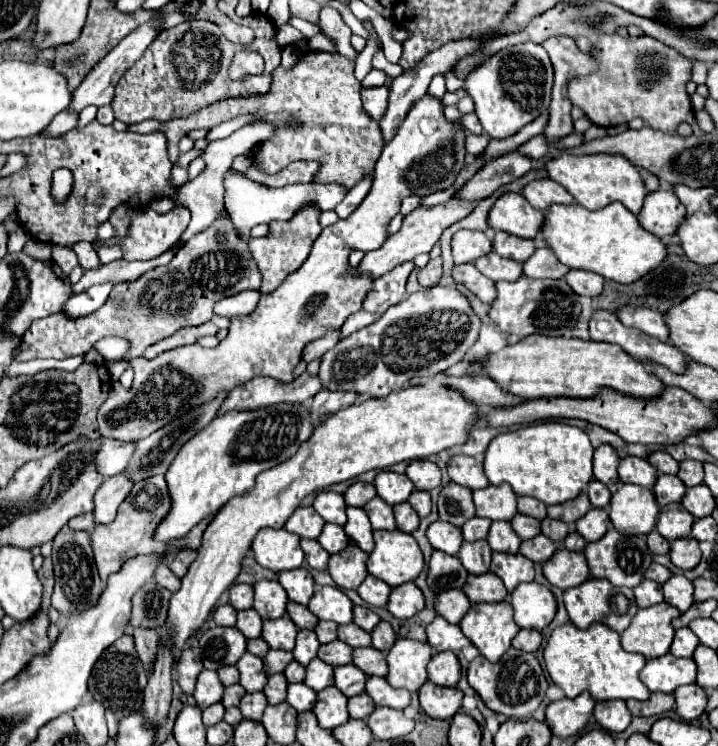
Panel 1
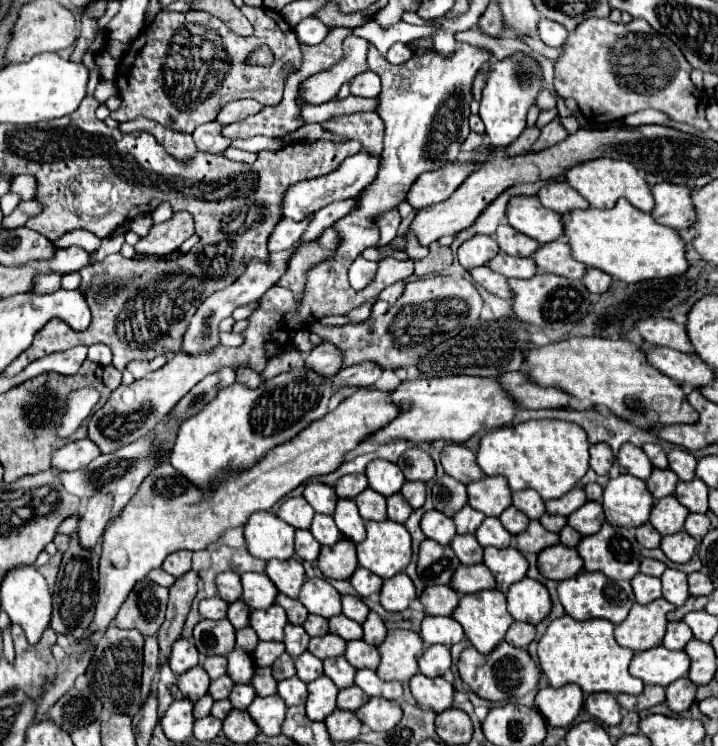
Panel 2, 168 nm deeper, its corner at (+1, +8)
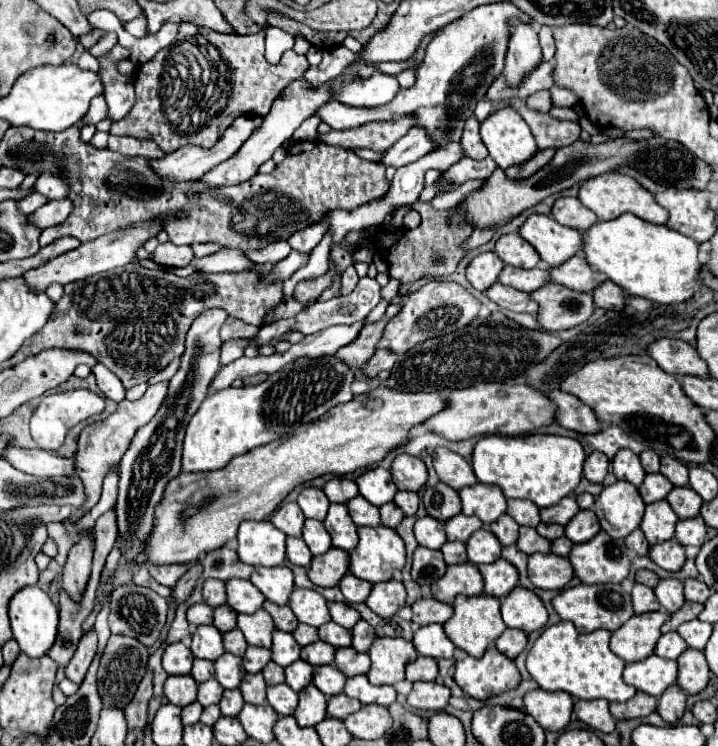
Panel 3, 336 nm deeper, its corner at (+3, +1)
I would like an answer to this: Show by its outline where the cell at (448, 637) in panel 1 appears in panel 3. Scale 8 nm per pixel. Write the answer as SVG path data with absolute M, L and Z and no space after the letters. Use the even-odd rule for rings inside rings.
M433 623L429 627L419 627L413 637L413 645L419 655L427 655L433 659L451 659L455 645L445 637L441 625Z

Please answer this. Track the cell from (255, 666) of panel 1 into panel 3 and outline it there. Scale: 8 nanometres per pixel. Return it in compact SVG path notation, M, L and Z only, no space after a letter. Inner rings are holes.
M223 653L215 661L215 679L225 689L237 689L245 671L241 669L241 657L235 657L231 653Z

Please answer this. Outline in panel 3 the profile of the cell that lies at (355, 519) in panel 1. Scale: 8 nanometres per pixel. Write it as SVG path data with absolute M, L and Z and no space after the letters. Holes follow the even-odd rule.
M333 503L329 507L329 513L327 513L323 525L329 531L331 543L335 547L341 547L341 549L347 549L347 551L353 551L357 547L357 541L359 541L357 525L349 517L345 505L335 505Z

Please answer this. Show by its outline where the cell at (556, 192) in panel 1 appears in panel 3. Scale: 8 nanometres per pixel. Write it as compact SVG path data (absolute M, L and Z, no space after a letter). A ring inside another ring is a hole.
M565 197L559 199L551 211L553 219L559 221L565 227L577 229L577 231L587 231L591 229L591 225L597 223L597 217L591 213L591 209L587 209L579 199L575 197Z

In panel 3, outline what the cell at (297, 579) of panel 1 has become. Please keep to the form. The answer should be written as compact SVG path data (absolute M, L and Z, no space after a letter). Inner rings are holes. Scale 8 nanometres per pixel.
M255 567L251 583L265 595L267 601L275 605L287 605L293 591L293 573L289 567Z

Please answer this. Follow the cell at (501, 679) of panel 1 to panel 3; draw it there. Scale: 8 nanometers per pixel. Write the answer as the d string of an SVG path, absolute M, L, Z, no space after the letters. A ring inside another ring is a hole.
M491 645L483 657L465 657L455 661L455 683L473 699L489 699L503 691L515 689L521 675L515 663Z

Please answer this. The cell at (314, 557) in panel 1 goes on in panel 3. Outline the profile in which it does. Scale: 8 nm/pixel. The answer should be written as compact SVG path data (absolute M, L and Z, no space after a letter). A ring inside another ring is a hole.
M287 537L287 559L293 565L307 567L309 561L313 559L313 555L309 553L309 547L305 547L305 541L301 541L297 537Z

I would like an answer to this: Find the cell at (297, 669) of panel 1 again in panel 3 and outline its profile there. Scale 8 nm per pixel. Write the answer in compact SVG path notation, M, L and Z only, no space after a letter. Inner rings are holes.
M269 661L261 673L263 673L263 677L265 677L267 685L279 685L279 683L283 683L283 681L285 681L283 667L279 667L279 665L277 665L277 663L273 663L273 661Z

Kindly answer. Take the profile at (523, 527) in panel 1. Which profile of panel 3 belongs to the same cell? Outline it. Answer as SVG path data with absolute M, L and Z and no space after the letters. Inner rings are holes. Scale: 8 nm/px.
M501 515L495 523L491 523L491 531L497 535L501 545L513 545L519 537L519 525L515 525L507 515Z

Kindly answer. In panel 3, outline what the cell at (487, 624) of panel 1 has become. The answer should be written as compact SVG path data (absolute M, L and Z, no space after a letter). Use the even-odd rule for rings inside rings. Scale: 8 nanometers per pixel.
M457 595L455 601L451 603L453 607L453 615L449 617L449 621L443 623L445 635L453 641L455 647L467 651L473 657L481 657L485 653L485 649L495 643L495 639L505 631L505 623L501 619L499 607L501 603L495 597L489 595L477 595L477 597L467 597L467 595Z

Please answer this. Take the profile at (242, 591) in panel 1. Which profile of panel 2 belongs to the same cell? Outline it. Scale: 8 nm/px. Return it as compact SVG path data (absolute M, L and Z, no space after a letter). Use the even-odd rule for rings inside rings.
M235 572L219 574L217 576L217 590L219 590L219 598L223 598L229 604L235 600L241 600L241 594L243 594L241 576Z

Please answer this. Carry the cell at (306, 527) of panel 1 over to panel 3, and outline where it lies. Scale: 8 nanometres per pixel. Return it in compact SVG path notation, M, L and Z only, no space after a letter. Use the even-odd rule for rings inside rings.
M283 503L273 515L271 515L271 523L283 531L285 535L291 537L301 537L301 529L305 523L305 515L299 509L297 503Z

